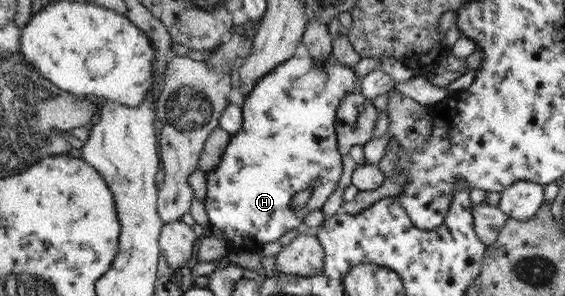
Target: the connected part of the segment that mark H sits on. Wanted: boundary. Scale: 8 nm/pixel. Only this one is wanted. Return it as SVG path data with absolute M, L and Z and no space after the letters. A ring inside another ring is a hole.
M331 54L329 59L325 59L323 63L317 63L317 60L310 59L310 57L306 59L303 57L300 59L299 57L293 57L281 63L277 68L273 68L268 74L263 75L261 81L256 83L253 91L244 99L242 106L240 106L243 116L242 128L231 136L230 143L223 150L218 166L206 173L207 196L203 201L208 215L208 223L213 227L217 227L223 233L223 237L226 239L225 242L229 245L230 249L248 250L253 247L260 248L267 243L278 241L288 231L298 229L297 227L304 222L304 217L307 217L311 211L322 209L325 201L335 193L333 189L337 189L337 183L339 183L341 173L343 173L342 153L339 150L339 140L336 135L336 111L340 109L341 102L350 94L353 94L357 79L359 78L355 76L355 69L337 62L333 54ZM309 187L313 190L307 205L299 210L291 210L289 204L291 204L293 197L300 191L303 191L303 189L309 189Z

